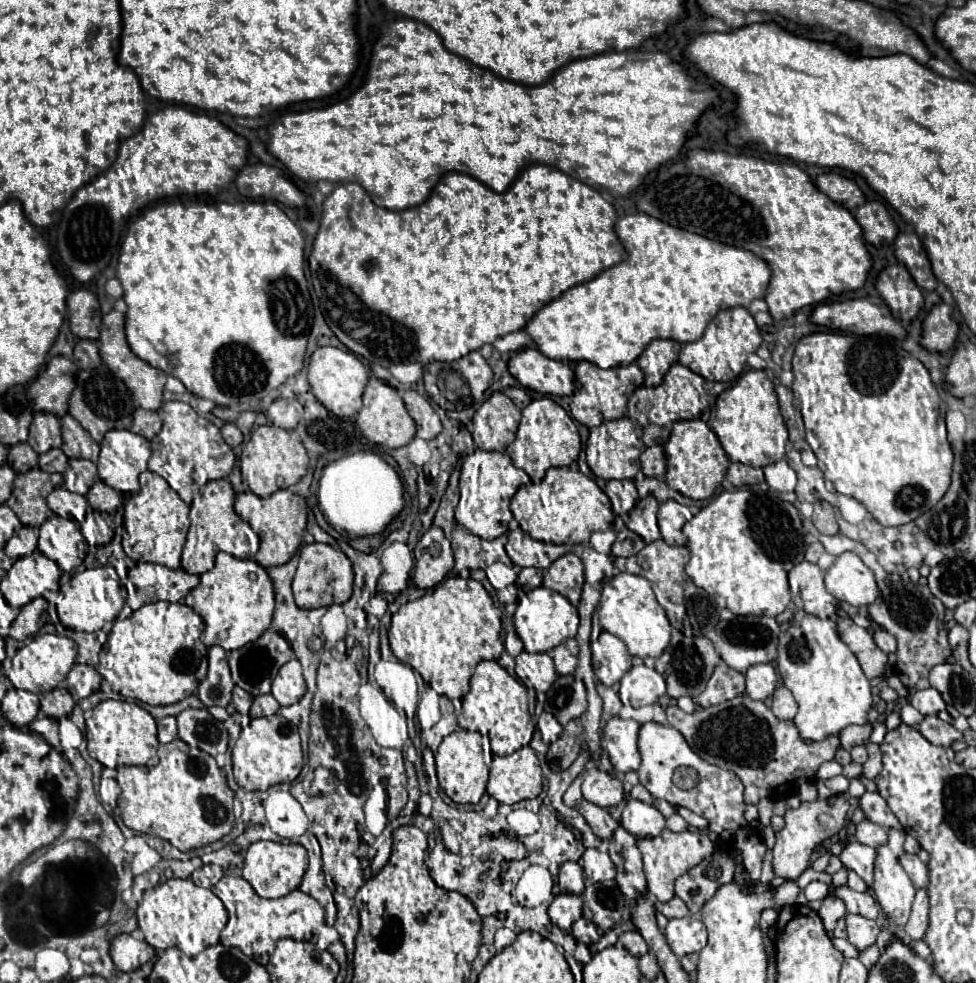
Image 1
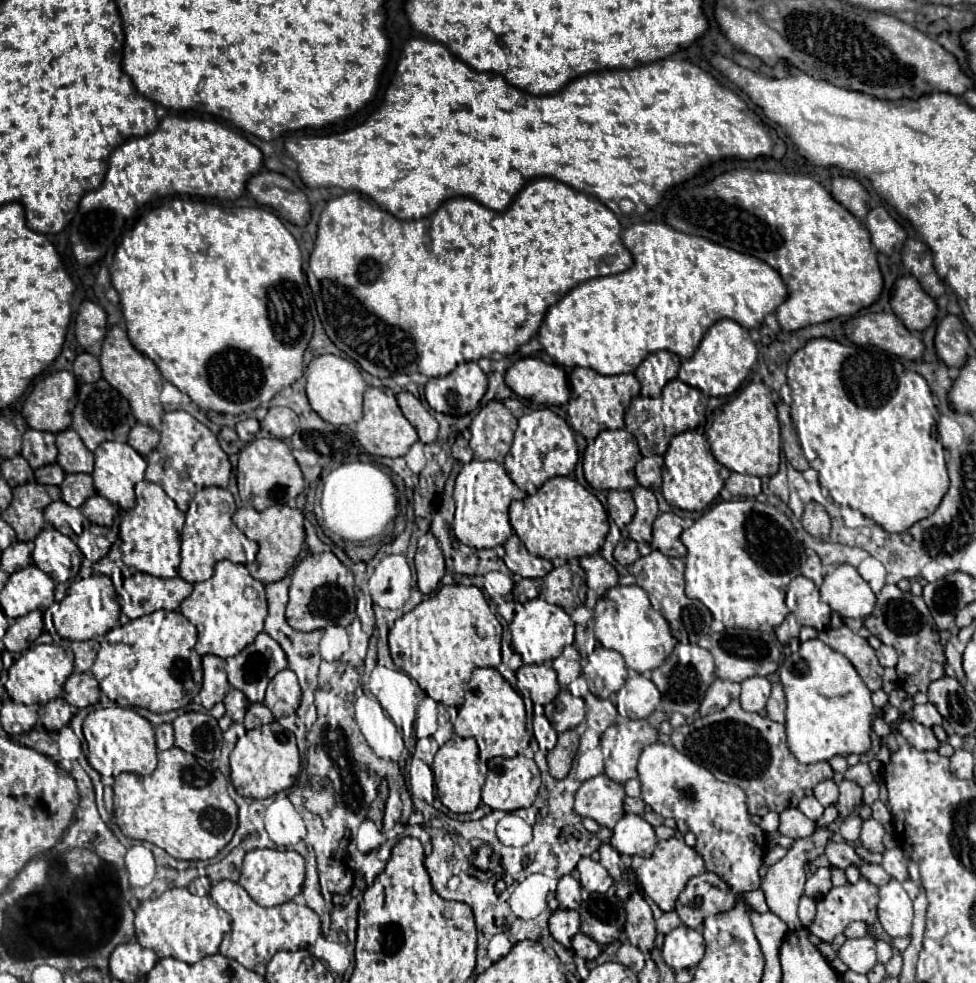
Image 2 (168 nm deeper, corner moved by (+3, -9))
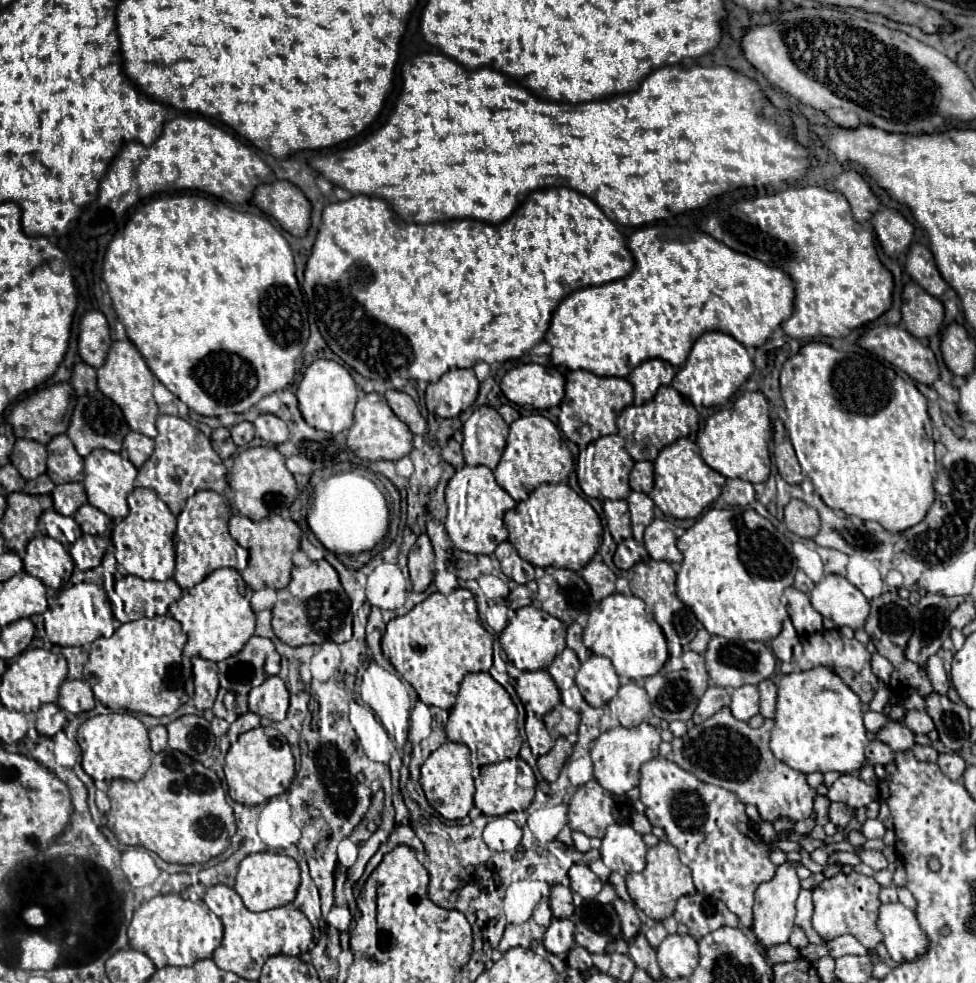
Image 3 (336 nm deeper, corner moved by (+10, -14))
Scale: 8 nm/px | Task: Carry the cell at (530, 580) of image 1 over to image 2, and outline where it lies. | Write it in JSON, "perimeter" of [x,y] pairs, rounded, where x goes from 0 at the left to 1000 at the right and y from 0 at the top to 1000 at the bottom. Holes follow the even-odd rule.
{"perimeter":[[[534,589],[528,599],[526,599],[526,607],[532,611],[532,613],[538,613],[542,609],[548,609],[552,605],[550,601],[550,595],[546,589]]]}

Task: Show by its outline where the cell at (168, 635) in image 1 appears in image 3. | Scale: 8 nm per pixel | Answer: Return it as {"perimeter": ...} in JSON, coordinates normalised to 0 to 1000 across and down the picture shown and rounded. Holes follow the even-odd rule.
{"perimeter":[[[174,625],[129,633],[113,649],[98,649],[94,653],[92,669],[86,678],[86,692],[96,702],[98,712],[102,712],[107,718],[115,722],[133,722],[154,728],[174,728],[197,710],[197,675],[195,669],[186,663],[189,655],[191,647],[184,639],[184,633],[178,631]]]}

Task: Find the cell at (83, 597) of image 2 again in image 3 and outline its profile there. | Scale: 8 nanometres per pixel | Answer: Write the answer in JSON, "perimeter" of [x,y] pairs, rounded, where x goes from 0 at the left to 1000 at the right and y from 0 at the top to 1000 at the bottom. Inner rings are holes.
{"perimeter":[[[94,592],[66,598],[59,604],[57,614],[45,623],[45,637],[49,651],[59,657],[90,657],[102,647],[111,649],[117,643],[117,627],[107,598]]]}

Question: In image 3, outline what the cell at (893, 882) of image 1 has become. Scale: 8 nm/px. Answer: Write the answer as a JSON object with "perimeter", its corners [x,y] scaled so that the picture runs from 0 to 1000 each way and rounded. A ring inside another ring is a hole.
{"perimeter":[[[924,918],[902,920],[900,926],[900,946],[906,950],[906,960],[920,981],[926,977],[936,977],[951,964],[939,930],[930,926]]]}

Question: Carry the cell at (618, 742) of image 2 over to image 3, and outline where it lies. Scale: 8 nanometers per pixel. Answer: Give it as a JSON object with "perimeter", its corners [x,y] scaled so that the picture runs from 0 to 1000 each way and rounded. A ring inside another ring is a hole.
{"perimeter":[[[658,734],[656,739],[650,741],[627,741],[615,747],[605,763],[605,769],[609,773],[609,791],[611,796],[627,806],[627,808],[641,808],[645,802],[654,800],[654,783],[660,775],[668,773],[674,769],[674,759],[676,759],[676,743],[666,739],[664,734]]]}

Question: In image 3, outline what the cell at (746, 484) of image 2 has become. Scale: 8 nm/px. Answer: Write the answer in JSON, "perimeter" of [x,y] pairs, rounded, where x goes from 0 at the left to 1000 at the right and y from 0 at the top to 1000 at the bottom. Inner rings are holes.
{"perimeter":[[[746,486],[740,496],[740,507],[748,515],[766,515],[775,509],[775,503],[768,490],[758,486],[750,486],[750,488]]]}

